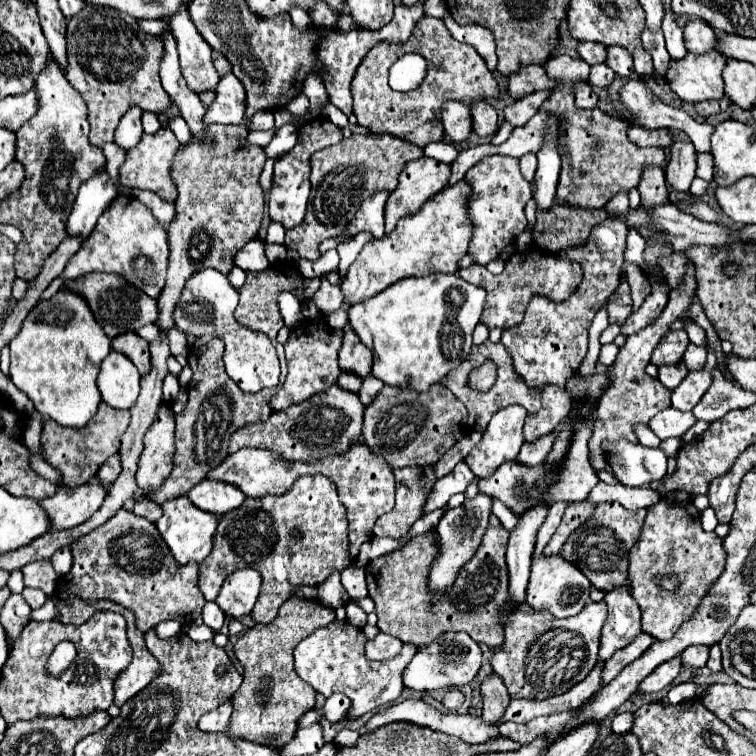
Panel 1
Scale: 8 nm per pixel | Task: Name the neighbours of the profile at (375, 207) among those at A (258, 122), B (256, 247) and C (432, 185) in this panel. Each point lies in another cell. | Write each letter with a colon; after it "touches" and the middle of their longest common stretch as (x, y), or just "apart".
A: apart
B: apart
C: touches (383, 213)

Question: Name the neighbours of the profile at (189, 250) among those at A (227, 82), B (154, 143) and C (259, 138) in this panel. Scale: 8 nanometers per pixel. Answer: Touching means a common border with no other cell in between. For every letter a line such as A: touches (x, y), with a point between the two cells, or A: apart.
A: touches (225, 124)
B: touches (172, 176)
C: touches (250, 144)

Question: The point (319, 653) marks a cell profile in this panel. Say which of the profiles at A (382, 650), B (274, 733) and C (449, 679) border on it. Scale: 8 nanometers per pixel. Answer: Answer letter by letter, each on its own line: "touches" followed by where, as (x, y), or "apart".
A: touches (379, 659)
B: touches (293, 657)
C: touches (404, 670)

